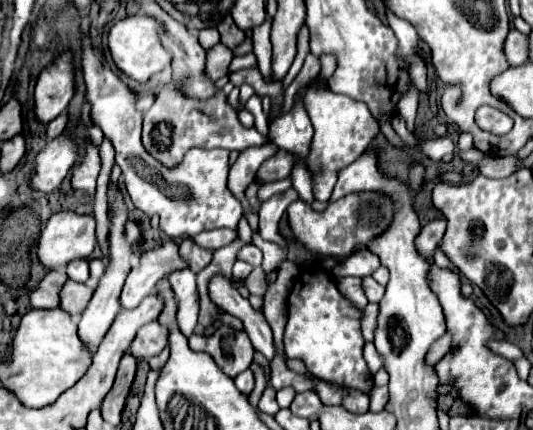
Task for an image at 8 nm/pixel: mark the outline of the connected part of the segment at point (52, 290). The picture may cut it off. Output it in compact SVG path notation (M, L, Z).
M49 271L29 293L29 305L35 309L53 309L59 303L59 285L67 279L65 271Z

